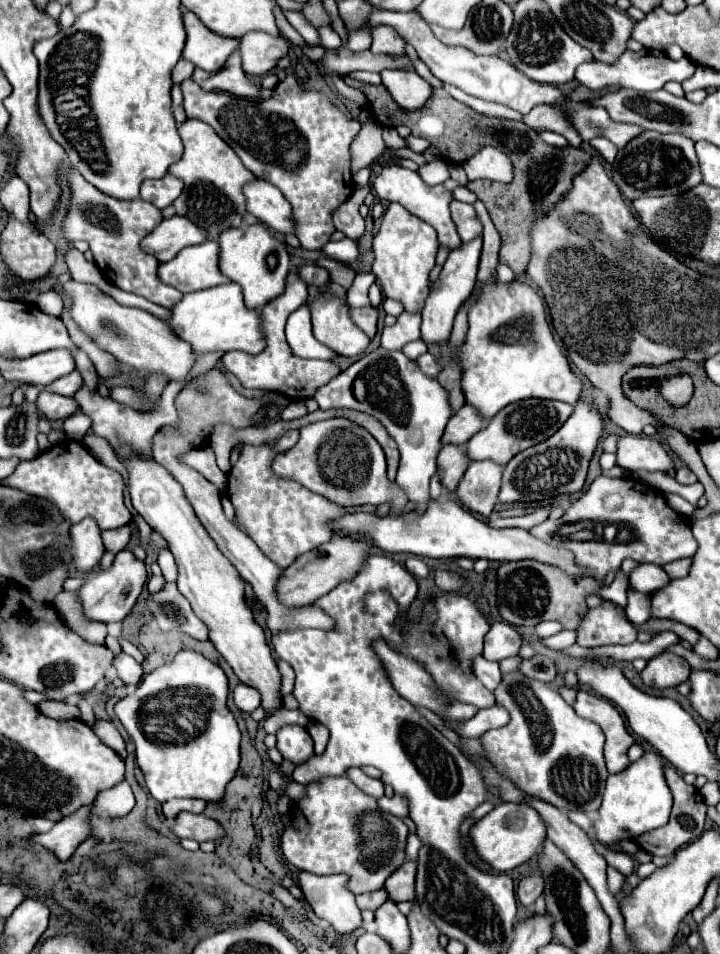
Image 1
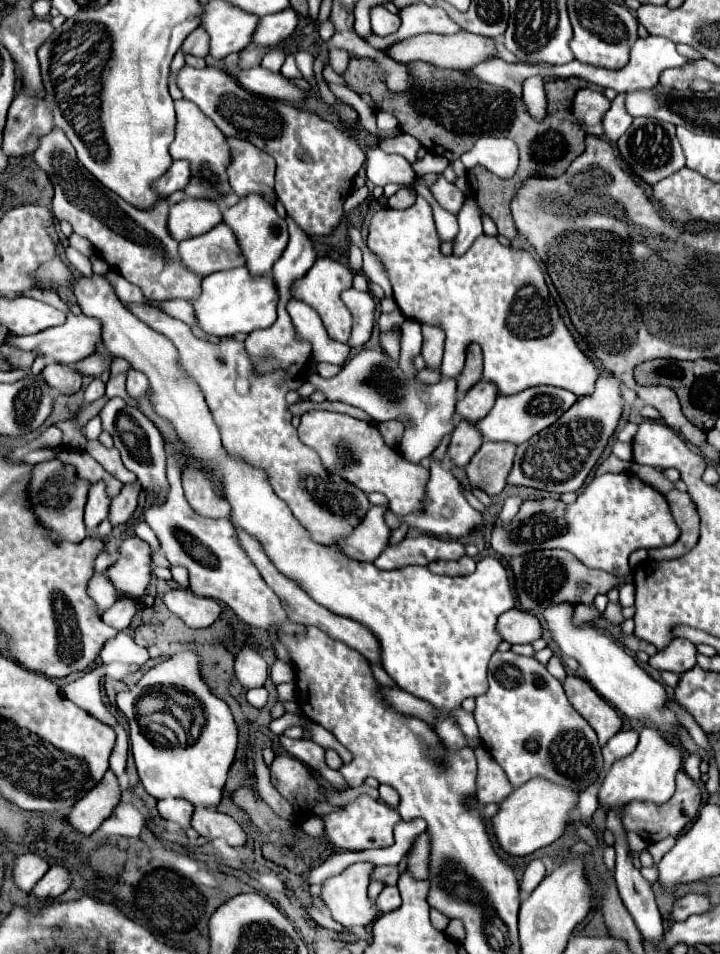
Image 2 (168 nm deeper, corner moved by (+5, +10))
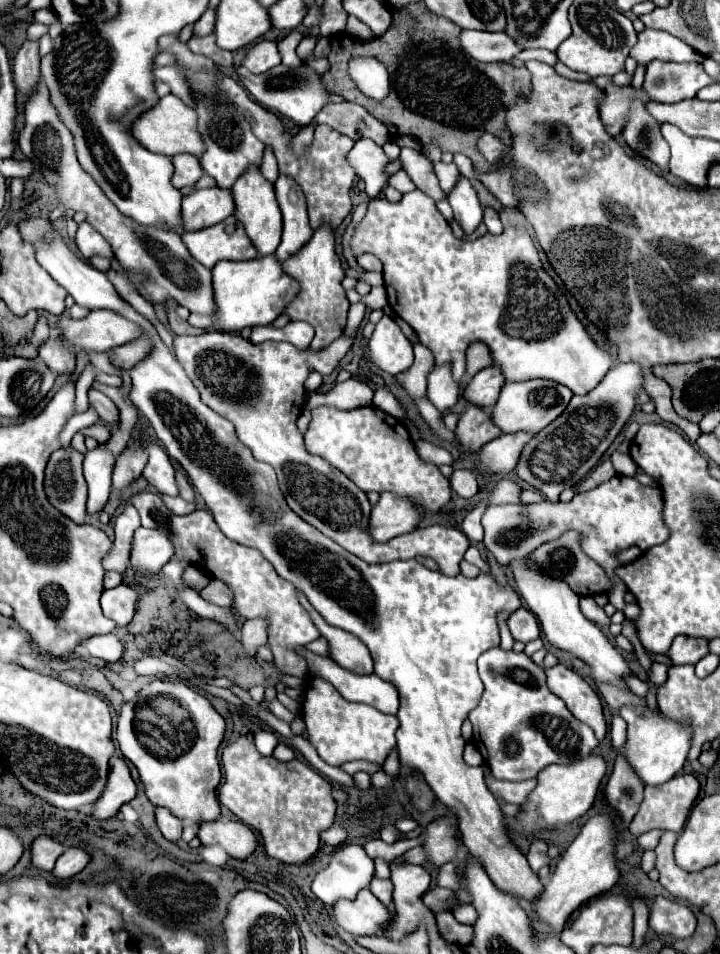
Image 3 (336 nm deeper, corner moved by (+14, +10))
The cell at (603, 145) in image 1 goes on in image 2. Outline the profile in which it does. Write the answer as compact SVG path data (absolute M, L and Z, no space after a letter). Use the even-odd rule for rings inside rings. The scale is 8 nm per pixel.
M618 93L612 100L611 108L609 108L605 122L603 122L605 136L611 142L617 142L623 136L623 132L631 126L631 122L633 122L633 118L627 114L625 108L625 93Z

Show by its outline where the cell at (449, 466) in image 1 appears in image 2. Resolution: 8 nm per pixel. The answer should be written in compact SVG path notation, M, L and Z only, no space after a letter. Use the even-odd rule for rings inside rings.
M463 420L463 422L459 422L459 426L451 434L451 442L449 442L447 454L457 466L463 468L465 464L469 464L469 460L481 448L481 444L483 444L481 432L475 428L473 422Z

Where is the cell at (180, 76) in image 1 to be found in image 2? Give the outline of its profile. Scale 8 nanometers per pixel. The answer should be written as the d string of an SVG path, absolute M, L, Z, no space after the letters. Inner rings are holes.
M199 26L197 30L193 30L189 34L189 38L183 44L183 52L193 54L193 56L207 56L209 54L209 34L205 32L203 26Z

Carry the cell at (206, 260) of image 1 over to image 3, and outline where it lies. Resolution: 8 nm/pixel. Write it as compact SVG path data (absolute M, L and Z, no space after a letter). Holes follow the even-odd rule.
M234 216L204 230L184 232L182 242L192 258L206 268L214 268L220 260L252 260L258 256L242 224Z

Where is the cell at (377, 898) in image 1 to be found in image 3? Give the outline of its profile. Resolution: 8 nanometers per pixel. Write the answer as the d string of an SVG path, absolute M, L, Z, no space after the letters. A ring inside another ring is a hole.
M412 848L412 850L408 850L404 856L400 856L398 860L410 862L410 864L424 864L426 856L424 856L424 850L422 850L422 848Z

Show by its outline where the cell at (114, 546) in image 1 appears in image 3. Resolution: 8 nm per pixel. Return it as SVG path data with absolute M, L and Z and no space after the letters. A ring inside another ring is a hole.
M140 446L136 450L122 452L116 458L116 466L112 474L112 490L128 488L138 476L142 476L144 464L146 464L146 452Z

